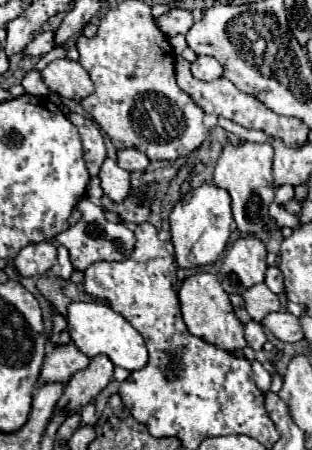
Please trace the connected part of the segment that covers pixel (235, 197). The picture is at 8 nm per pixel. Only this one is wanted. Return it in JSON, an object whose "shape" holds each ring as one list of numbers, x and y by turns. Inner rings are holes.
{"shape":[[228,143,214,169,214,185,224,187,232,197,232,213,238,229,242,233,258,233,266,225,268,205,274,201,274,181,272,181,272,155,270,145,260,143]]}

